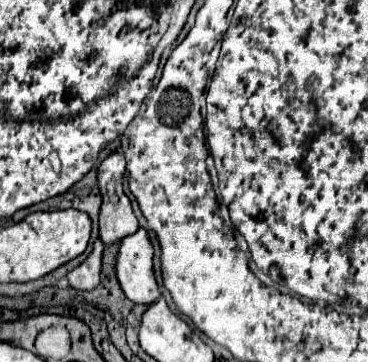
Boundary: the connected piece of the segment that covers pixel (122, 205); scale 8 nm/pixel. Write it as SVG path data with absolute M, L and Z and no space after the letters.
M123 154L107 156L97 168L97 184L103 198L99 210L99 236L107 246L119 242L139 228L139 222L131 208L131 200L123 192L123 176Z

